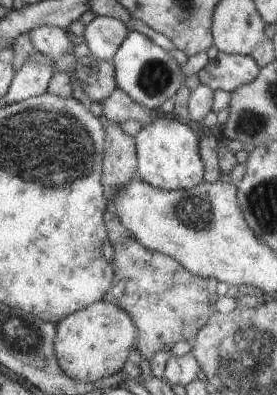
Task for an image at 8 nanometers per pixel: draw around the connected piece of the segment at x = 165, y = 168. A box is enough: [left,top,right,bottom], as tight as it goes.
[134,115,204,191]

